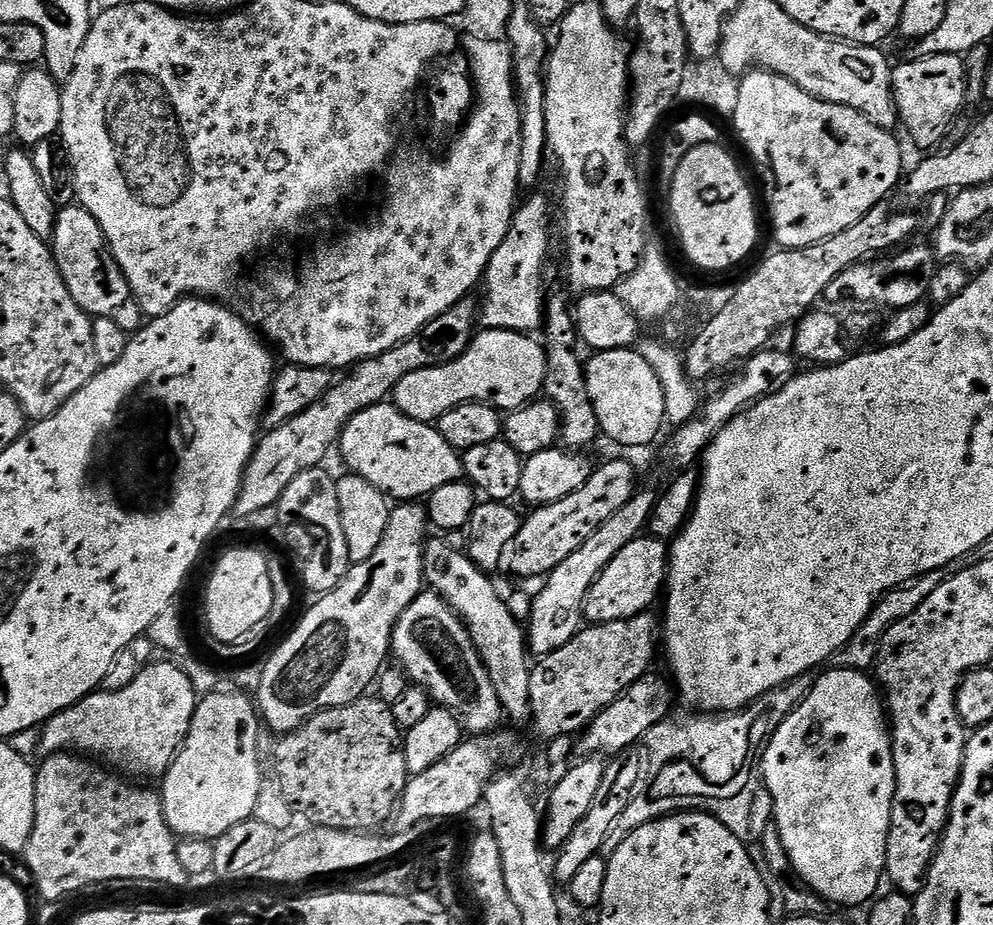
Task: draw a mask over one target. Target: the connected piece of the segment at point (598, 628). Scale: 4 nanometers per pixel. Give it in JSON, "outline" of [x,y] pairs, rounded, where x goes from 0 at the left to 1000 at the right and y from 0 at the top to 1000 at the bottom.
{"outline":[[[651,661],[626,672],[585,678],[570,698],[543,710],[534,733],[535,782],[540,783],[549,801],[555,802],[559,796],[576,796],[591,787],[606,766],[651,730],[661,701],[663,705],[663,670],[657,665]]]}

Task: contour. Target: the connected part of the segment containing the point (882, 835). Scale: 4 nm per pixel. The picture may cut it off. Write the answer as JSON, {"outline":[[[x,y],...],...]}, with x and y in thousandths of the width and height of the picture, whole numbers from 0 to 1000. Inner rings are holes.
{"outline":[[[838,722],[823,739],[819,738],[814,745],[812,756],[790,777],[788,785],[783,785],[783,789],[770,806],[769,844],[775,854],[779,892],[787,902],[788,912],[795,925],[797,942],[801,945],[803,943],[828,972],[835,973],[838,977],[872,976],[873,978],[887,963],[885,962],[886,950],[889,952],[892,947],[890,942],[892,915],[898,892],[898,868],[902,862],[902,834],[900,832],[896,778],[892,773],[892,761],[888,756],[887,745],[880,738],[879,732],[855,722]]]}

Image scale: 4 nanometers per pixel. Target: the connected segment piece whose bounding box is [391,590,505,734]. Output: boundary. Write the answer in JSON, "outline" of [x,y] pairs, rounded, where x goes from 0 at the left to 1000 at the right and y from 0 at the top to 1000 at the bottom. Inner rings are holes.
{"outline":[[[424,639],[421,648],[413,651],[411,658],[403,665],[395,682],[394,708],[415,739],[426,744],[442,764],[449,765],[461,776],[465,776],[466,786],[470,790],[472,787],[472,792],[490,794],[505,786],[504,778],[509,777],[508,764],[502,757],[497,737],[493,735],[493,729],[475,693],[475,686],[463,665],[438,640]]]}

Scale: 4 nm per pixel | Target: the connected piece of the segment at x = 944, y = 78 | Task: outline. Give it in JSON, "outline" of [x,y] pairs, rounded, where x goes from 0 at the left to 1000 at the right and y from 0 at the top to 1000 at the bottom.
{"outline":[[[945,58],[944,61],[922,61],[911,69],[902,69],[898,76],[898,101],[902,111],[902,124],[905,133],[910,134],[914,147],[926,160],[931,162],[943,162],[948,159],[947,155],[956,150],[959,135],[968,129],[973,114],[971,107],[975,101],[975,81],[971,75],[971,61],[961,58]]]}

